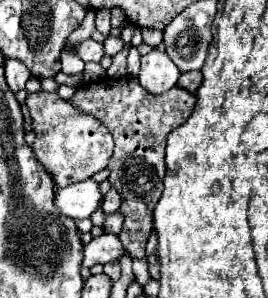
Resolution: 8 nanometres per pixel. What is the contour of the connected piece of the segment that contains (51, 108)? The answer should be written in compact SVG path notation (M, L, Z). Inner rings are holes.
M37 91L27 95L27 107L33 119L35 143L33 153L39 163L53 175L57 185L69 185L89 179L93 173L107 167L107 161L113 153L113 137L107 127L103 127L95 117L83 115L63 101L57 93ZM41 117L49 117L41 123Z

